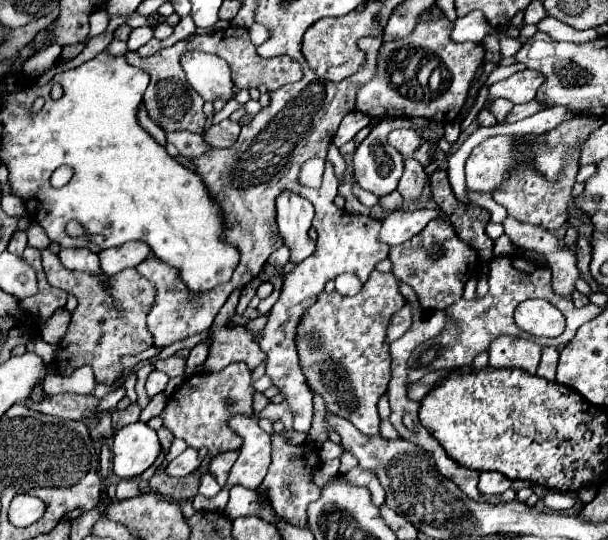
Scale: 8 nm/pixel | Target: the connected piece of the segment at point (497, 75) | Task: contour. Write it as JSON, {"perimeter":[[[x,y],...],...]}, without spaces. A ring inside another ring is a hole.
{"perimeter":[[[515,63],[515,65],[511,65],[511,67],[503,67],[503,65],[499,65],[499,67],[495,67],[495,69],[489,73],[489,77],[487,77],[487,83],[489,83],[489,85],[493,85],[493,83],[497,83],[497,81],[503,81],[503,79],[511,77],[513,73],[517,73],[517,71],[523,71],[524,69],[526,69],[526,66],[522,63]]]}

